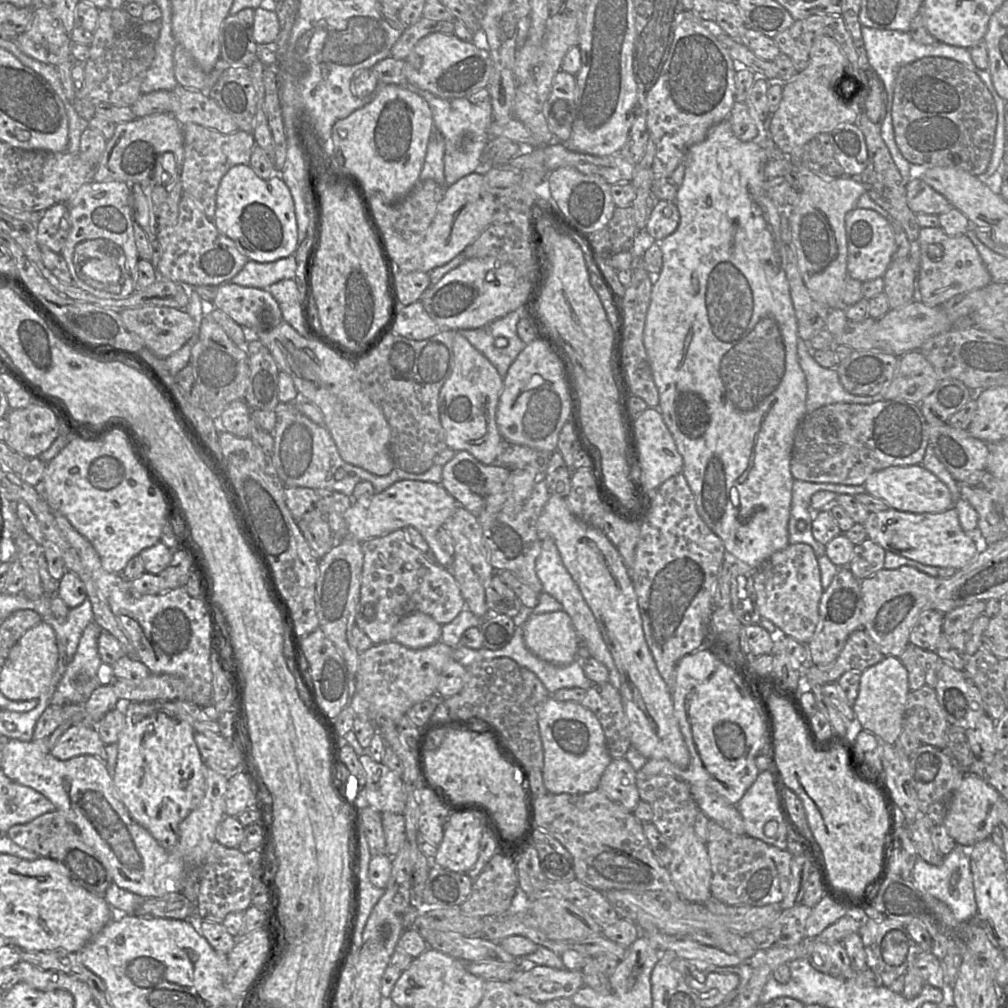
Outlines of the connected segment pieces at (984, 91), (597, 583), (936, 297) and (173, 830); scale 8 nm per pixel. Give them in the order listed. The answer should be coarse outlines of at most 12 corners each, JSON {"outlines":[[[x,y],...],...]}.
{"outlines":[[[962,63],[895,79],[895,143],[912,165],[977,177],[997,107]],[[548,498],[537,521],[620,675],[631,745],[686,769],[618,549]],[[921,228],[916,299],[992,282],[969,235]],[[129,702],[112,778],[172,850],[206,791],[191,717]]]}

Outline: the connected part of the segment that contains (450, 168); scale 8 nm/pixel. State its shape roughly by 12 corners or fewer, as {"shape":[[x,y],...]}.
{"shape":[[422,97],[445,144],[447,186],[484,168],[490,100]]}

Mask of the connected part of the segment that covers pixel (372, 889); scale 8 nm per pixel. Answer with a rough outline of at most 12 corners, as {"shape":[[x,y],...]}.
{"shape":[[362,866],[360,907],[353,939],[359,950],[367,919],[384,894],[368,877]]}

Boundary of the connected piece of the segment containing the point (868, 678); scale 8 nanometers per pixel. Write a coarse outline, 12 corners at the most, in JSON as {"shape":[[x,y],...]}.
{"shape":[[898,657],[861,674],[852,704],[882,743],[903,732],[910,689]]}

